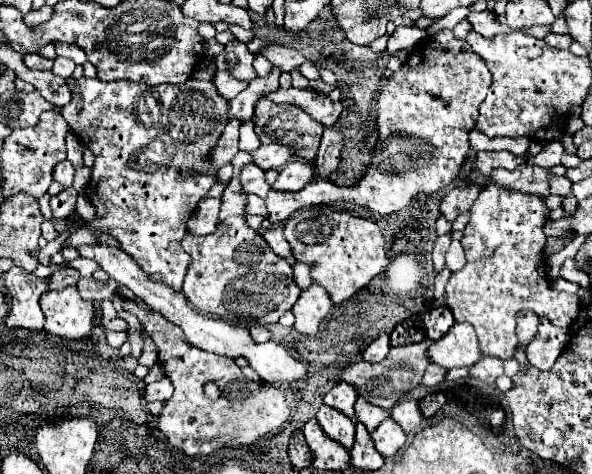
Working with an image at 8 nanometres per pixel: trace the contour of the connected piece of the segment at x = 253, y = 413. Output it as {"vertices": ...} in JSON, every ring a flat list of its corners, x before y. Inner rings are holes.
{"vertices":[[135,299,125,301,125,311,131,311,139,317,147,333,155,339,159,351,159,363,165,367,167,377,171,377,175,385,175,393,171,401,165,403,163,413,157,419,157,429,181,451,187,455,209,455,219,447,241,447,259,441,265,435,277,435,285,425,295,425,295,429,303,427,309,417,315,417,319,407,323,405,323,395,329,389,313,389,315,387,331,387,335,381,329,377,309,377,301,383,295,381,289,387,283,385,263,385,243,377,241,368,235,359,221,357,217,353,201,351,185,339,185,333,175,323,167,321,161,313,139,307],[207,381,215,381,221,387,221,397,217,401,207,401,203,397,203,385]]}

